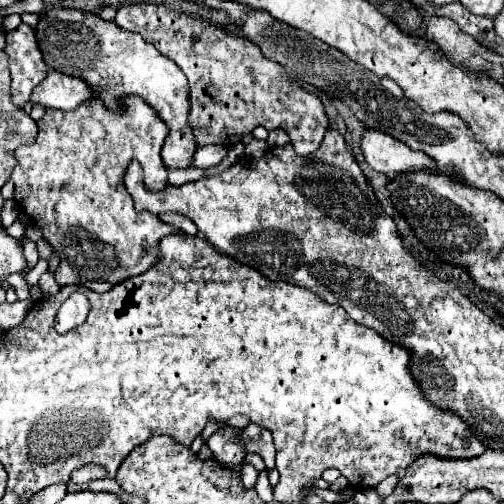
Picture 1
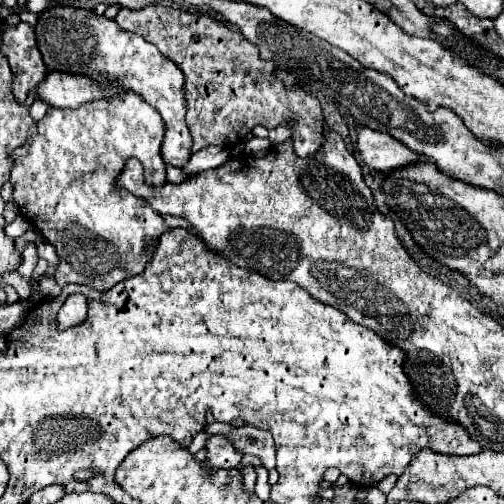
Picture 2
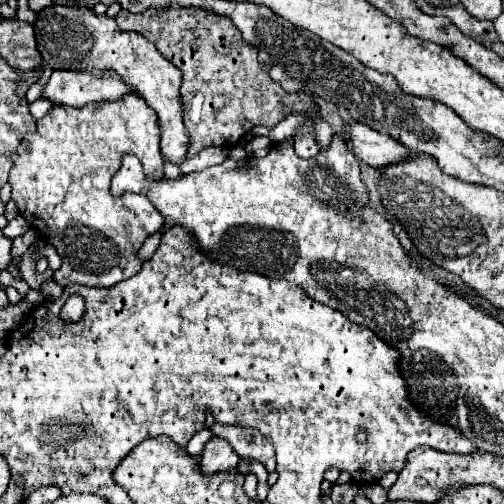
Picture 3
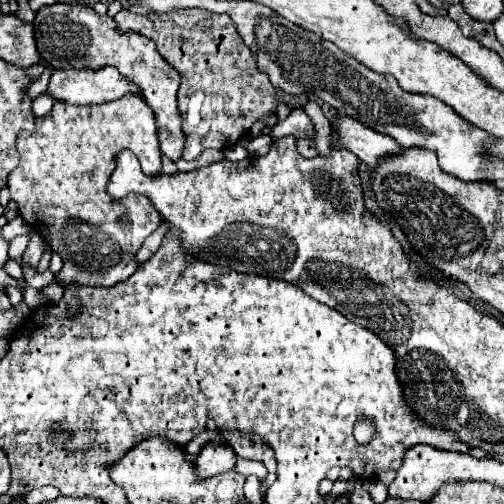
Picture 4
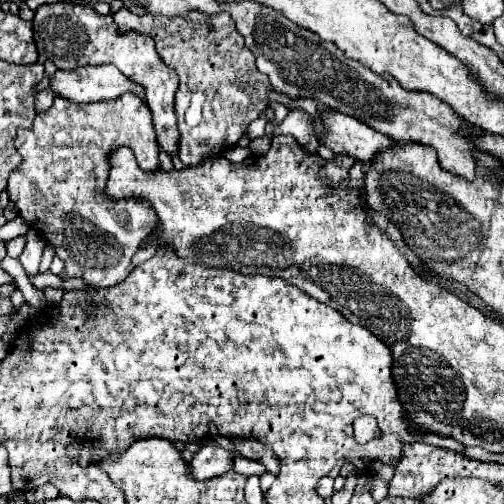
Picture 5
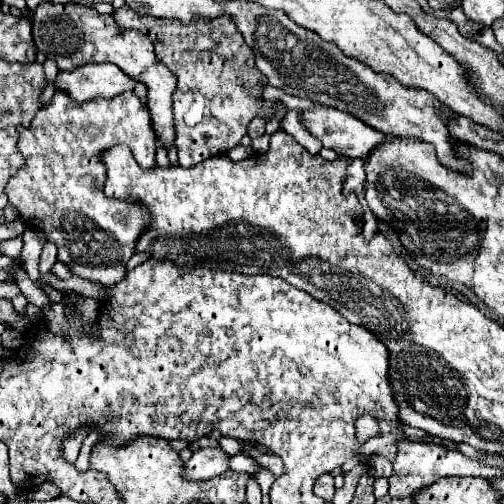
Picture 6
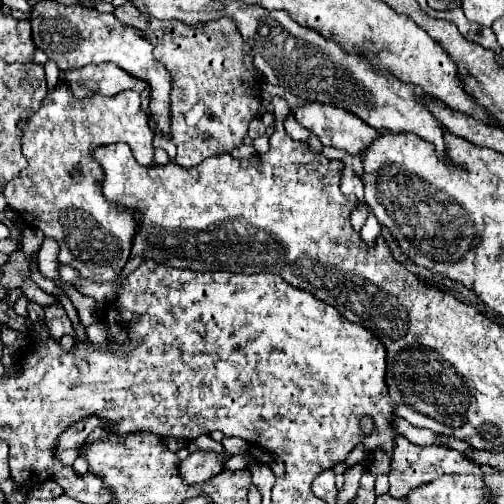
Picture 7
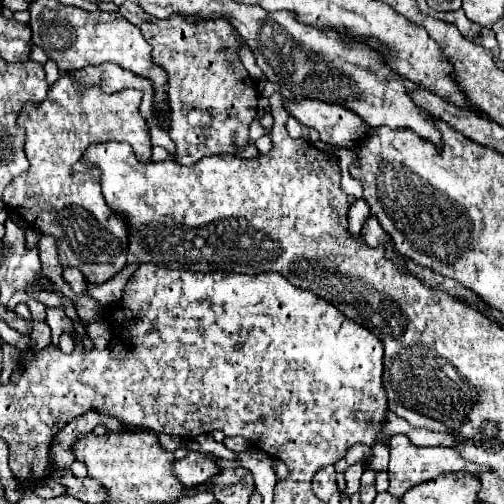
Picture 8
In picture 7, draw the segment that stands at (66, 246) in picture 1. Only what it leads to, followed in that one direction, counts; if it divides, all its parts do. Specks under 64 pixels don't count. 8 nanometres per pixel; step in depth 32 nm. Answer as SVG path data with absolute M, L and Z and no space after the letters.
M60 80L58 86L44 98L40 110L32 112L26 122L20 120L20 128L24 132L22 152L28 160L28 168L20 172L18 178L10 180L8 186L4 188L4 198L8 206L20 214L24 224L42 230L44 236L52 236L58 242L60 264L76 268L82 278L90 278L96 282L116 280L120 270L128 262L132 236L136 232L136 220L132 220L132 214L124 212L124 208L116 208L114 204L108 204L108 200L104 200L102 196L104 172L100 164L96 164L90 158L90 150L112 142L126 142L140 164L148 166L152 162L154 156L152 130L148 124L148 116L140 110L140 94L136 90L124 90L116 96L102 96L94 92L86 98L76 98L72 88L68 88L64 80Z

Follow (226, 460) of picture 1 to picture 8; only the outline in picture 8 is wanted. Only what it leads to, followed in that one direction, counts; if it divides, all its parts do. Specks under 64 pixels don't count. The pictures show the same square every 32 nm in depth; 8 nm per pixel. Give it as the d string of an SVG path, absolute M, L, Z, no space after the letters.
M188 452L186 458L176 460L172 464L172 472L174 472L176 478L188 478L190 486L186 486L186 488L194 488L194 486L206 482L212 474L216 474L218 468L214 466L214 456L212 454Z

